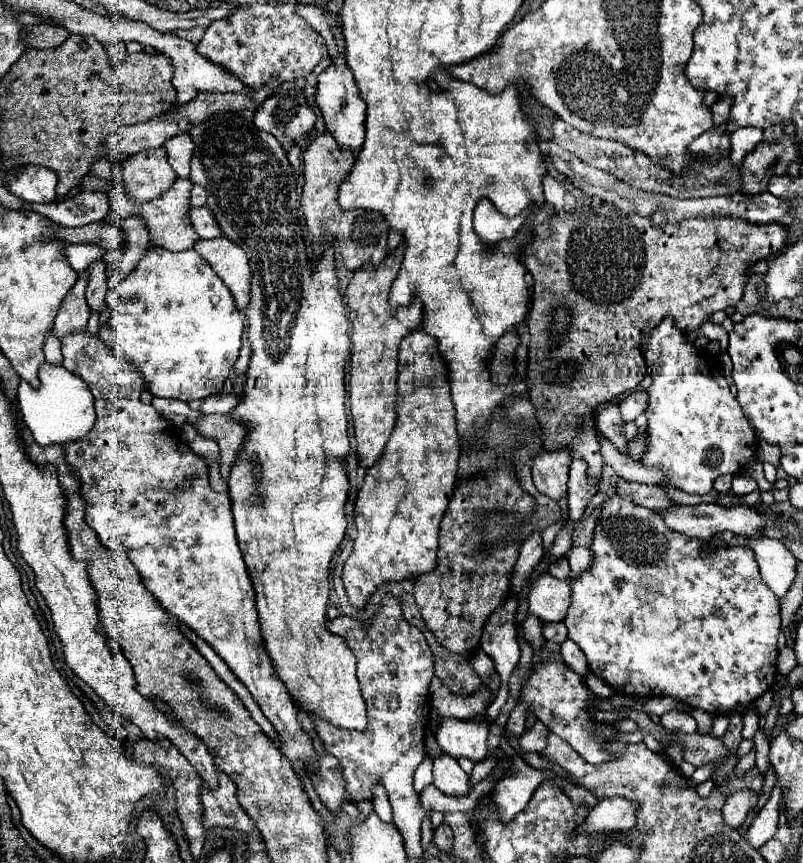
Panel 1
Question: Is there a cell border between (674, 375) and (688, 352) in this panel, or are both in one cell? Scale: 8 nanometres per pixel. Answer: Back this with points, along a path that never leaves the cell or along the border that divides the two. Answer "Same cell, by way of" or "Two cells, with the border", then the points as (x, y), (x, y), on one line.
Same cell, by way of (681, 364)

